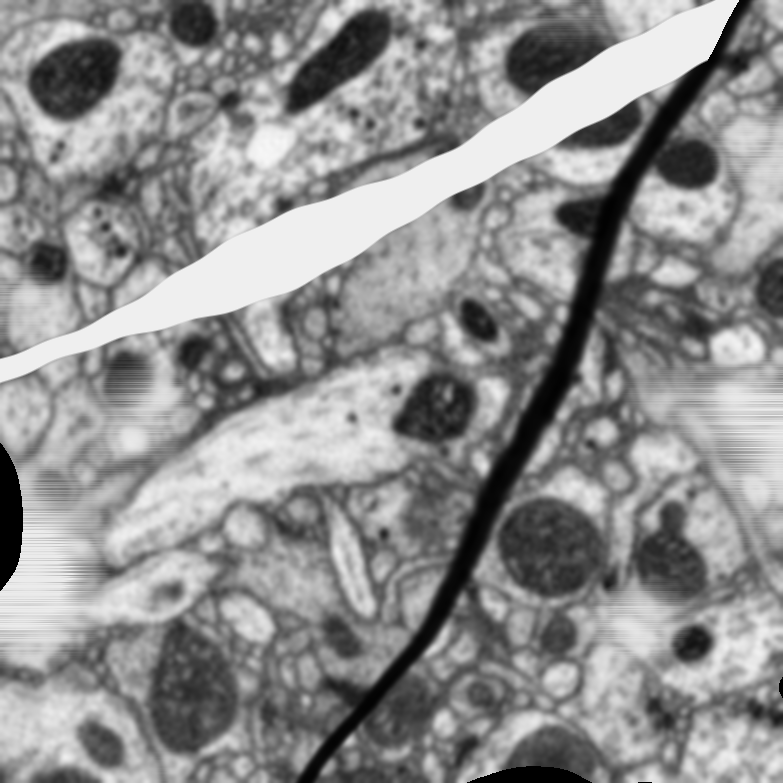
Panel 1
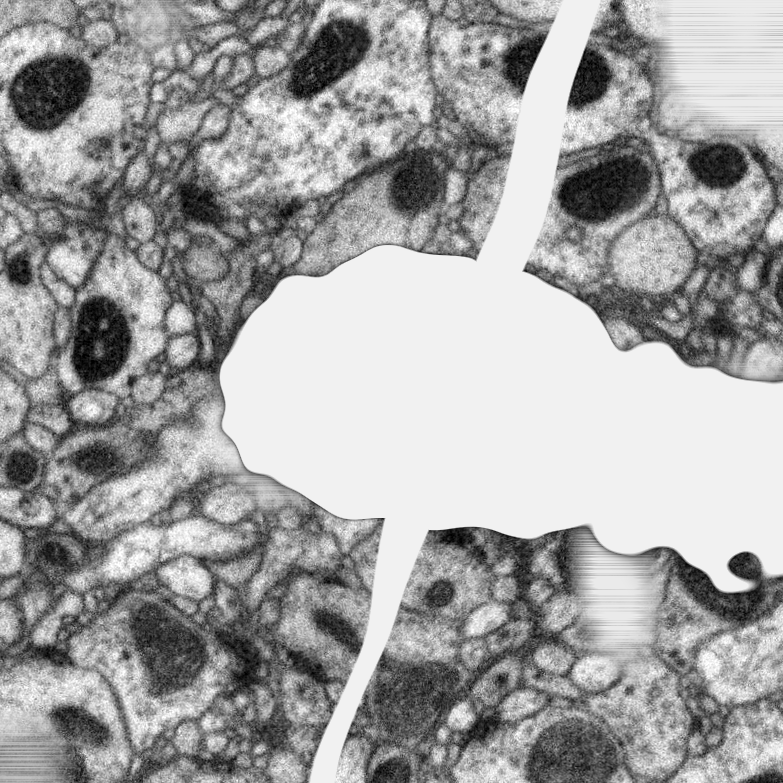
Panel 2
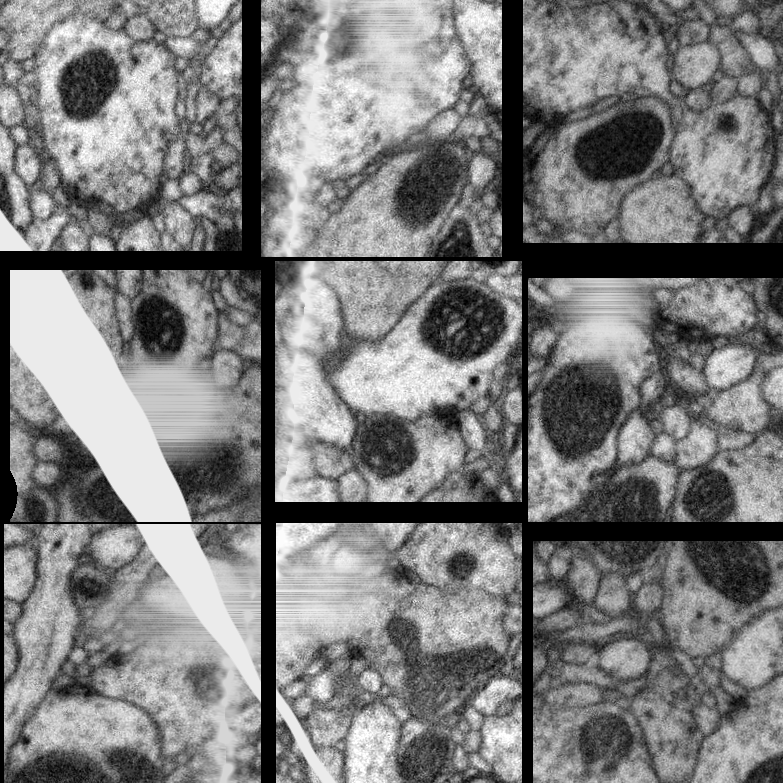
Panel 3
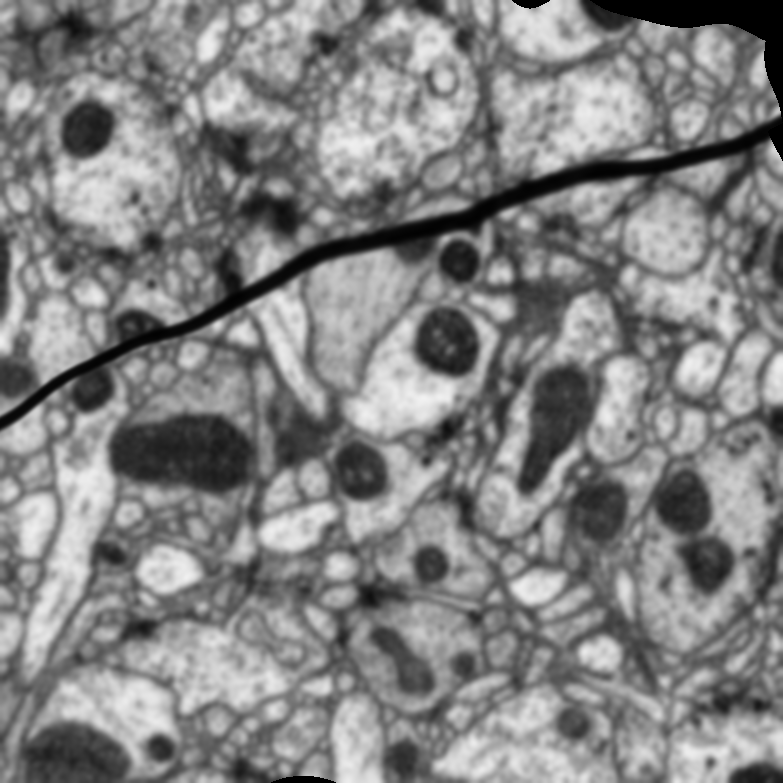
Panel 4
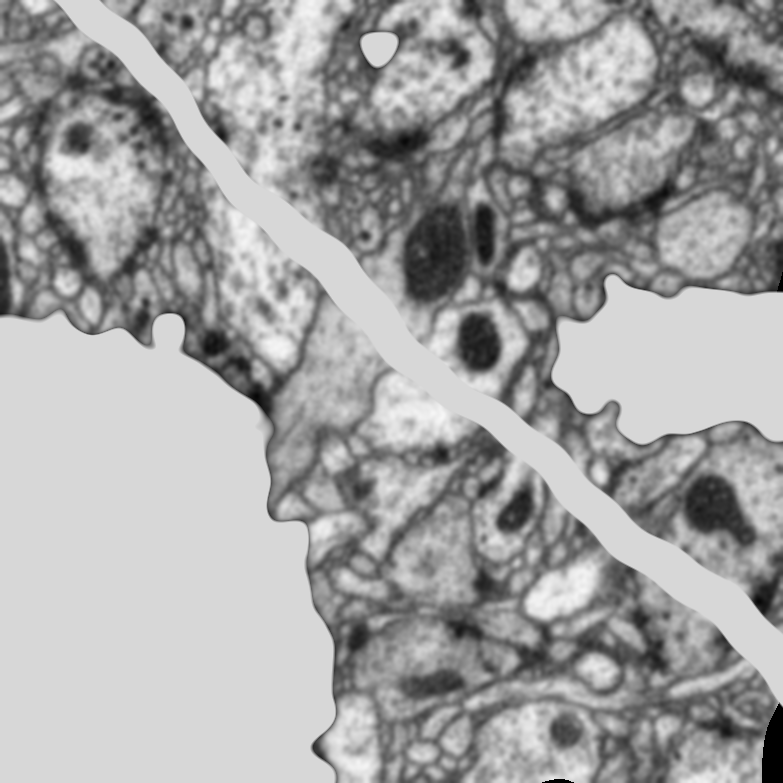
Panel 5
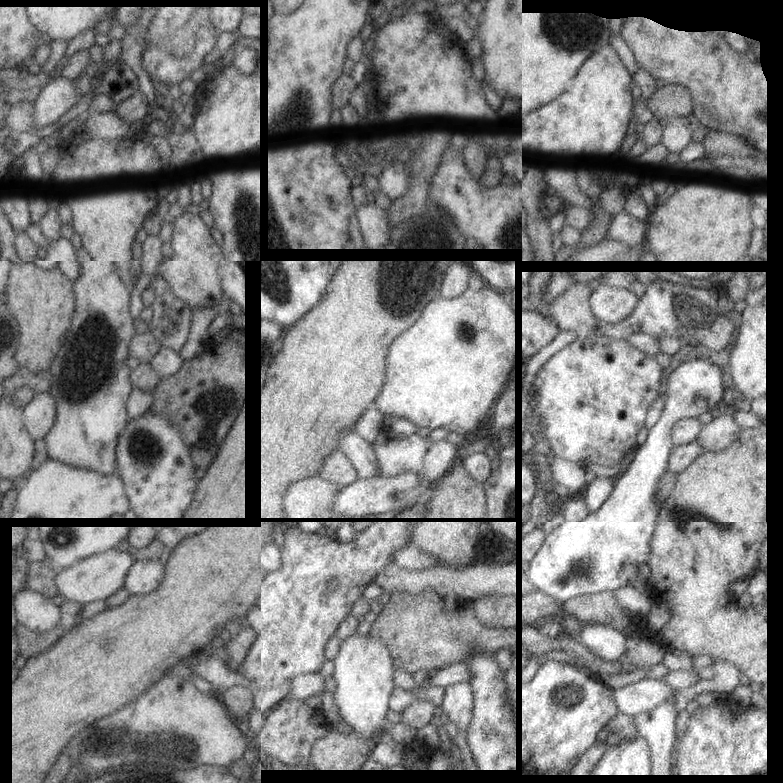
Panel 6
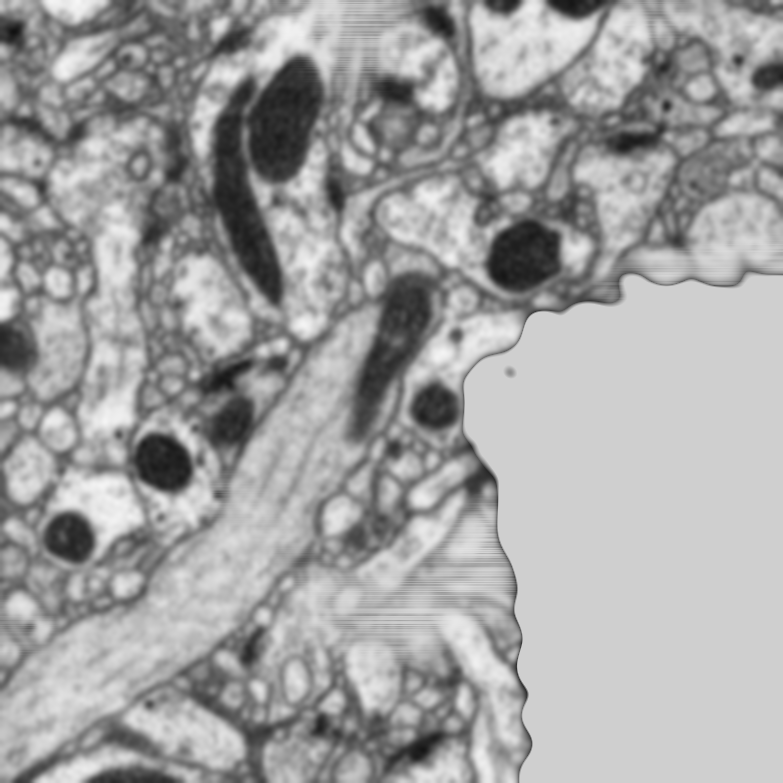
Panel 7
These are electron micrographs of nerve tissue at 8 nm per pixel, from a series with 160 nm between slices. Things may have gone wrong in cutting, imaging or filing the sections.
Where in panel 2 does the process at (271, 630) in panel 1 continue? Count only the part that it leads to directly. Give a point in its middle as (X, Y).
(185, 577)

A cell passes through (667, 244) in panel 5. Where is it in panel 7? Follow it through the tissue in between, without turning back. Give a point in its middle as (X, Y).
(736, 233)

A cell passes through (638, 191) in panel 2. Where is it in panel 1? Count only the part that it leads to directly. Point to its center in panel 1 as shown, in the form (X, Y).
(555, 220)

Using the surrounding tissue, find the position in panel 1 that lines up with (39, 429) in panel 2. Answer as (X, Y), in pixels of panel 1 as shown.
(77, 455)

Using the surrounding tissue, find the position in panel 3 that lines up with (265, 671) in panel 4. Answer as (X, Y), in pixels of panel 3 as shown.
(286, 665)

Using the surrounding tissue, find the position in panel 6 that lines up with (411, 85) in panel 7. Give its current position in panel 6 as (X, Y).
(417, 101)

